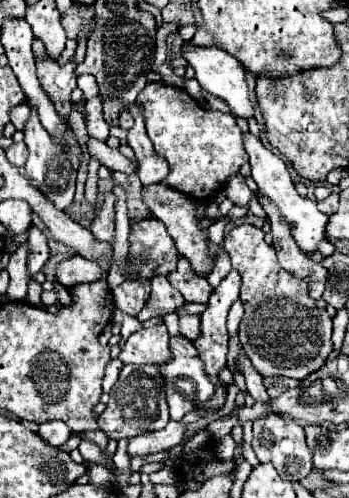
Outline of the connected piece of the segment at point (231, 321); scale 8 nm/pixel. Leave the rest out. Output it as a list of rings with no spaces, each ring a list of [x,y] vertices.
[[[236,300],[234,306],[232,306],[230,312],[228,312],[228,324],[226,324],[226,326],[228,326],[228,334],[230,334],[232,338],[238,336],[238,324],[240,324],[240,320],[242,320],[242,314],[244,314],[242,302]]]

